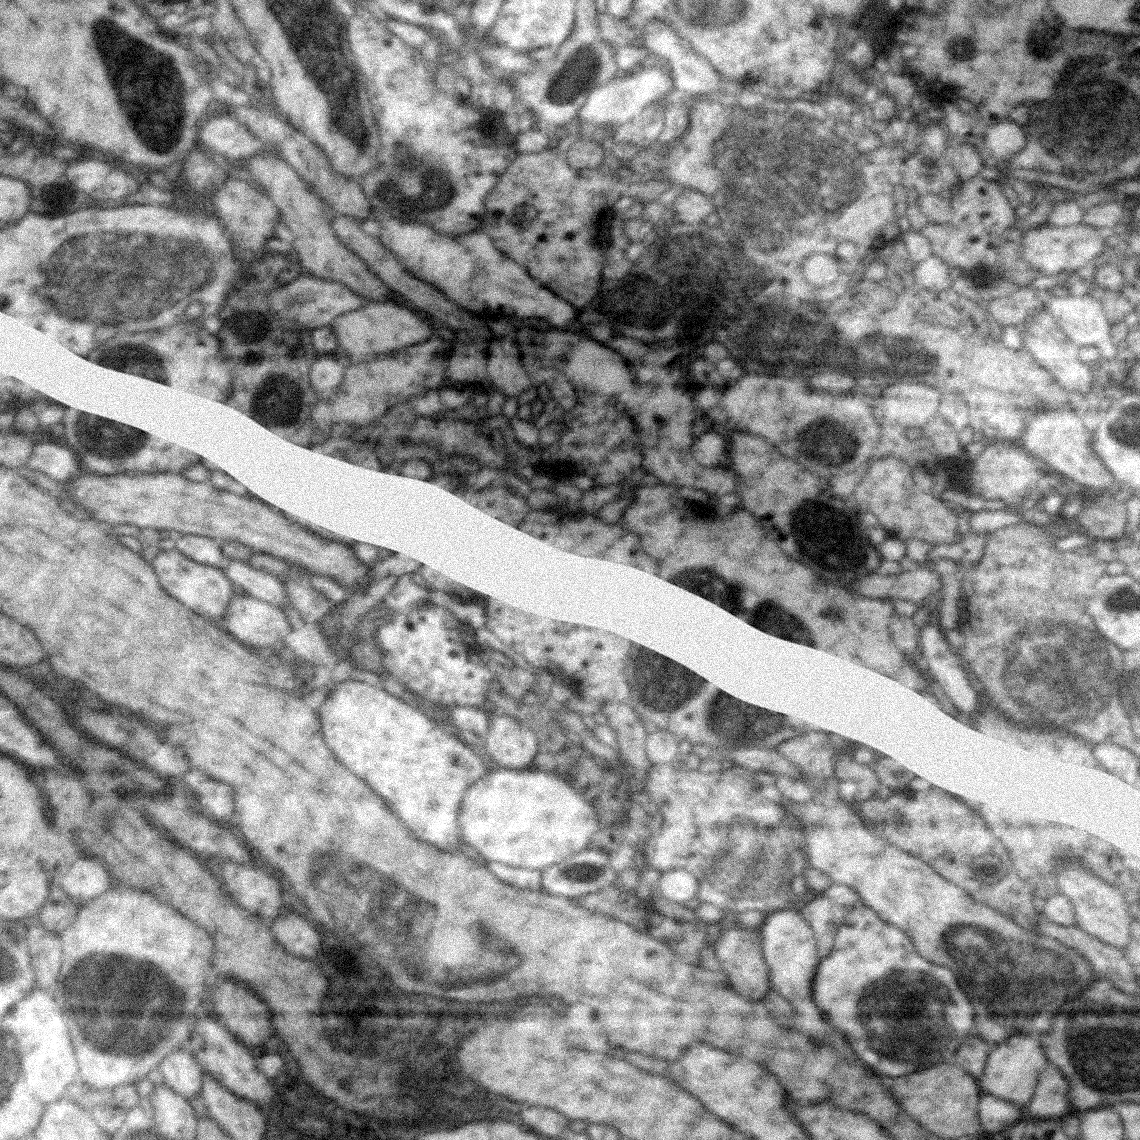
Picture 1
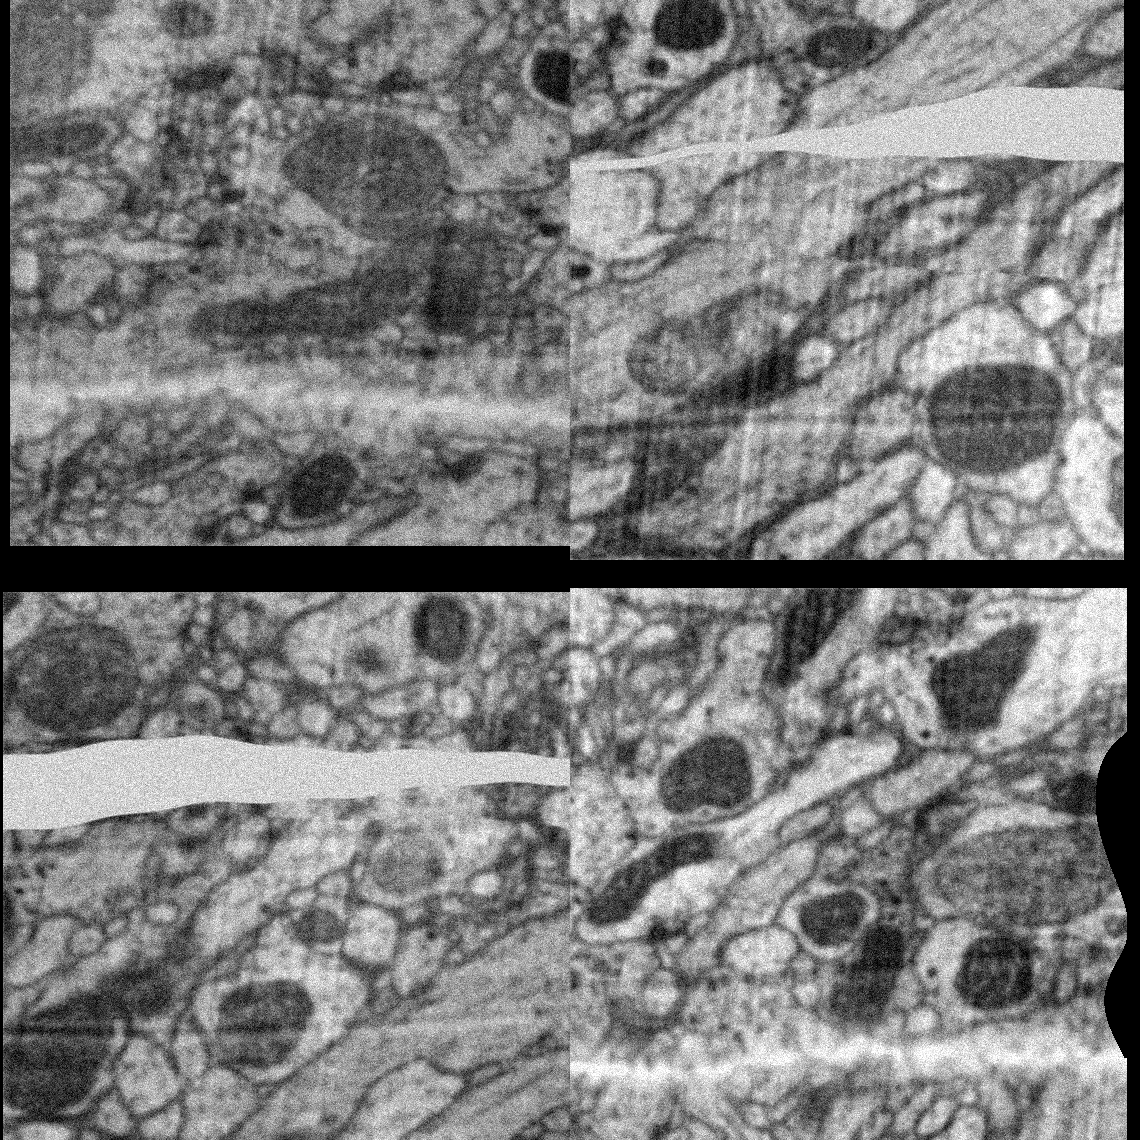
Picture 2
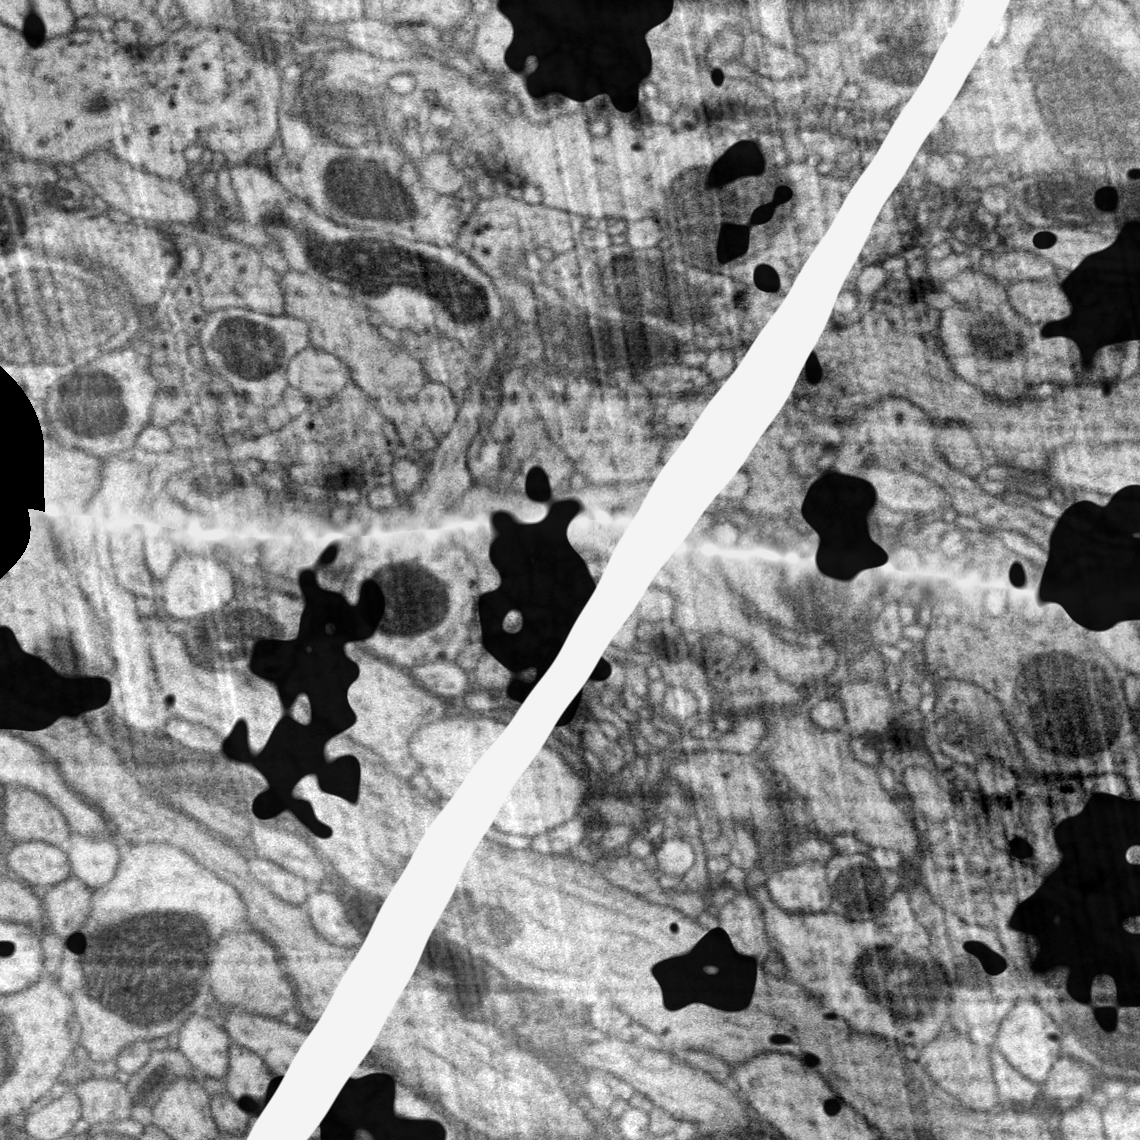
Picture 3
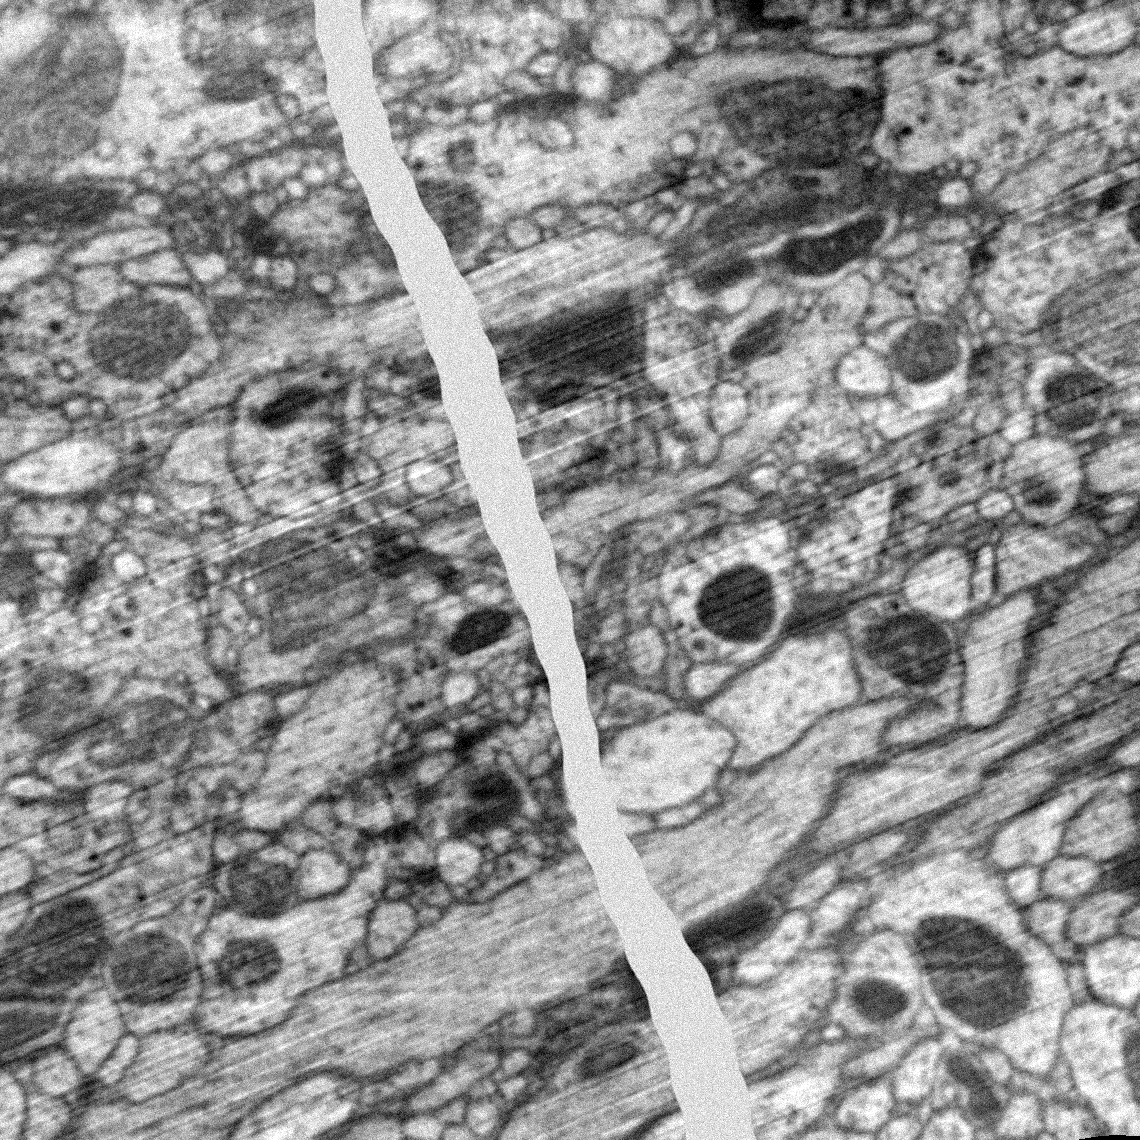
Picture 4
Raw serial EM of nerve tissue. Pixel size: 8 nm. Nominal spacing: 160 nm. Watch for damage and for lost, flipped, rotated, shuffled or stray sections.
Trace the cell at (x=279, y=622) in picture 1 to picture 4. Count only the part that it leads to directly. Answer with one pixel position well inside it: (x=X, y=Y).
(x=940, y=584)

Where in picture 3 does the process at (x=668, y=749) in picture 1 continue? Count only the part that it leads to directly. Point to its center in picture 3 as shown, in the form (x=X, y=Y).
(x=679, y=702)

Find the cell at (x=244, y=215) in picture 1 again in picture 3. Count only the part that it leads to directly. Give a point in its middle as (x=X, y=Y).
(x=135, y=193)

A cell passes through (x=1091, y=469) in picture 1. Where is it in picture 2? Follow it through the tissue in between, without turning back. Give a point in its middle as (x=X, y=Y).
(x=42, y=457)

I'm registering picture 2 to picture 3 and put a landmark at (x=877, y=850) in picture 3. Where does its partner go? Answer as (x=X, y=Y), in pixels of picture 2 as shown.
(x=302, y=884)

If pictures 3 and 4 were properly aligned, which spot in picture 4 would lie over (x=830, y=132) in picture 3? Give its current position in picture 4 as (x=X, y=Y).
(x=284, y=146)

